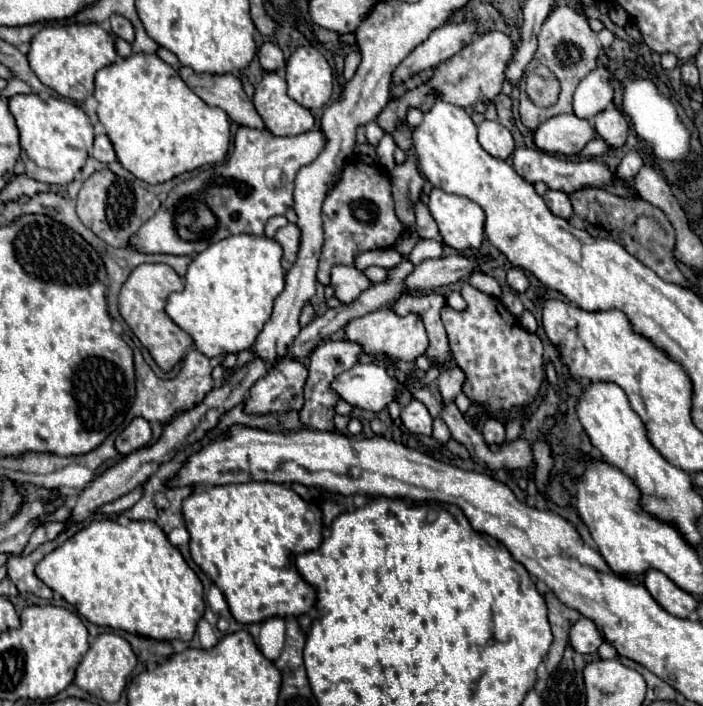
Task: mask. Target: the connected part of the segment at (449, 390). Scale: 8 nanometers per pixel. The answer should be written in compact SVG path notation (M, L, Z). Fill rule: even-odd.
M458 365L442 369L438 377L438 389L444 399L454 399L462 391L462 385L464 385L464 371Z

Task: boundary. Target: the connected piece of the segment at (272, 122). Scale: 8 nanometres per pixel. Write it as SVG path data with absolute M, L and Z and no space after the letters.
M266 73L256 85L254 107L274 135L300 135L314 127L314 115L286 95L286 83L282 85L278 73Z

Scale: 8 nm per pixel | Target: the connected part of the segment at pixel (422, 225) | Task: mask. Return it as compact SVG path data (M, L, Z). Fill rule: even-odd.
M418 201L414 205L414 213L416 213L416 233L422 237L422 239L436 239L436 241L442 241L440 233L438 233L438 227L436 227L436 221L432 219L426 203Z

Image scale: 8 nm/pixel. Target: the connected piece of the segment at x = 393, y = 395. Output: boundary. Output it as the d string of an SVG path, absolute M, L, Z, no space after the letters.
M356 365L348 371L344 371L332 387L338 391L338 395L348 401L354 407L368 409L368 411L382 411L388 407L388 403L398 399L398 389L402 383L388 375L382 365Z

